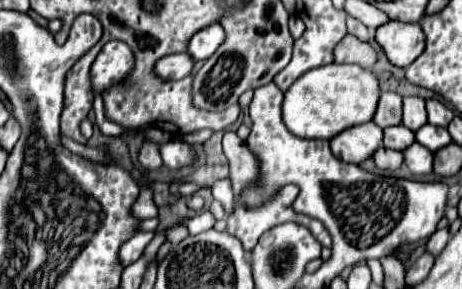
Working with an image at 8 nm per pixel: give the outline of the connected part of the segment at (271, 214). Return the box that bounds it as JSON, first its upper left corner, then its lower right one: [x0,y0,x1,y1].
[228,185,330,249]

